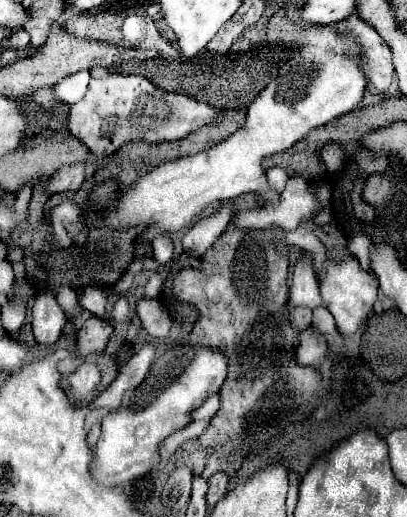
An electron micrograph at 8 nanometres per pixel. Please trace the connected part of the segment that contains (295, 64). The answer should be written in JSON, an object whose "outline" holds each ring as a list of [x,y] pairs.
{"outline":[[[307,27],[291,53],[291,59],[249,105],[243,129],[207,151],[167,161],[141,175],[139,181],[121,195],[115,207],[105,213],[105,227],[111,231],[127,231],[145,225],[169,235],[189,227],[209,205],[235,199],[243,193],[261,191],[267,195],[269,203],[277,203],[279,195],[267,187],[261,159],[289,149],[311,129],[359,107],[369,83],[363,73],[361,51],[361,45],[357,45],[353,37],[343,37],[331,27]]]}

